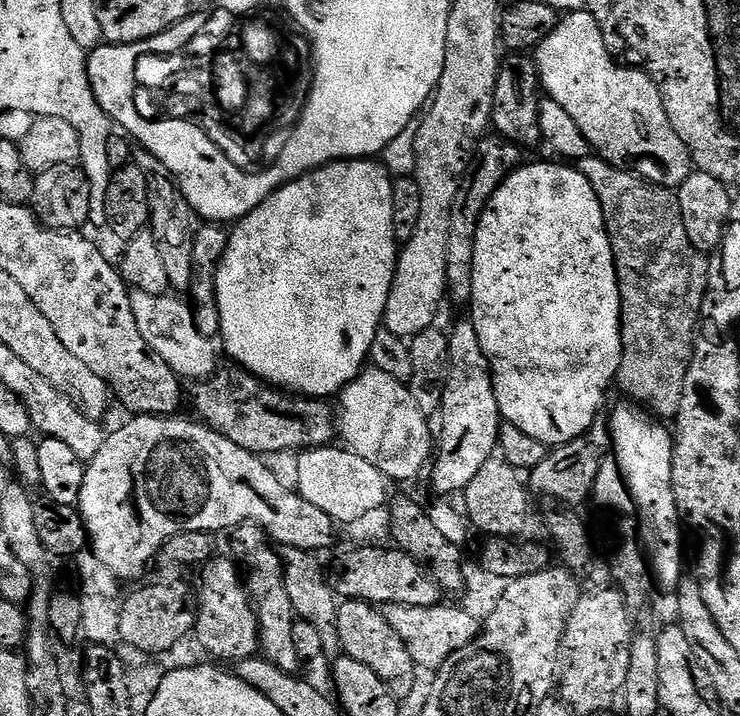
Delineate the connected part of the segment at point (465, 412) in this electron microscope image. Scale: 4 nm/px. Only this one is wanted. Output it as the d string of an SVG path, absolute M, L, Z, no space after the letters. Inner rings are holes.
M464 318L453 326L448 336L448 349L448 385L438 413L438 451L430 468L432 488L444 498L452 498L455 492L463 493L470 486L478 470L497 451L502 425L498 398L494 394L492 367L488 365L471 319Z

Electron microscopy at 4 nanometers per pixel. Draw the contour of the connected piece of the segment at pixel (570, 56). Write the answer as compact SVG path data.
M588 11L567 13L559 26L535 49L534 59L536 69L540 71L541 89L547 99L558 102L558 106L562 106L562 110L574 118L574 123L578 130L582 130L589 149L595 155L616 166L627 165L627 160L640 160L643 156L648 160L657 160L662 167L668 168L667 183L679 186L694 170L692 156L682 138L678 138L674 126L670 126L670 118L656 89L655 79L647 71L639 72L636 68L623 68L615 64L612 56L598 22Z

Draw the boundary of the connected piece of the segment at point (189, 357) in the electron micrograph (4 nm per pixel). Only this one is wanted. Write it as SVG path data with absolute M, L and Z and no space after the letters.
M133 291L130 306L134 310L134 322L138 322L138 330L142 330L142 338L146 338L150 350L154 350L154 354L158 354L158 358L162 358L177 376L191 382L207 380L218 367L216 344L198 332L191 307L179 299L183 300L176 294L159 296Z

